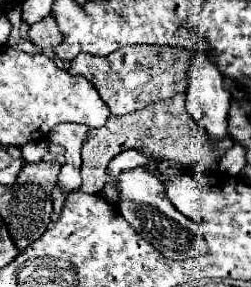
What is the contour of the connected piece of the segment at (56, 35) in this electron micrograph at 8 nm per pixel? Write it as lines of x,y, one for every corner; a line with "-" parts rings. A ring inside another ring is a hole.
46,16
38,24
32,24
30,38
38,48
56,48
62,42
62,34
58,32
58,26
52,16

